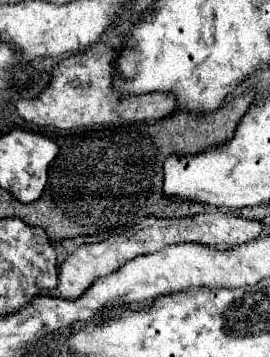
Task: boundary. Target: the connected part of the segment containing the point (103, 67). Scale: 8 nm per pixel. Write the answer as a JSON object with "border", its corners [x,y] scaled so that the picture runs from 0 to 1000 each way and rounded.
{"border":[[[359,123],[337,140],[263,157],[219,174],[196,196],[189,235],[130,280],[63,280],[63,314],[115,347],[204,353],[226,364],[352,353],[352,347],[456,347],[456,342],[537,342],[619,331],[648,308],[641,263],[537,263],[507,275],[433,275],[411,252],[419,230],[419,168],[433,146],[389,123]]]}

